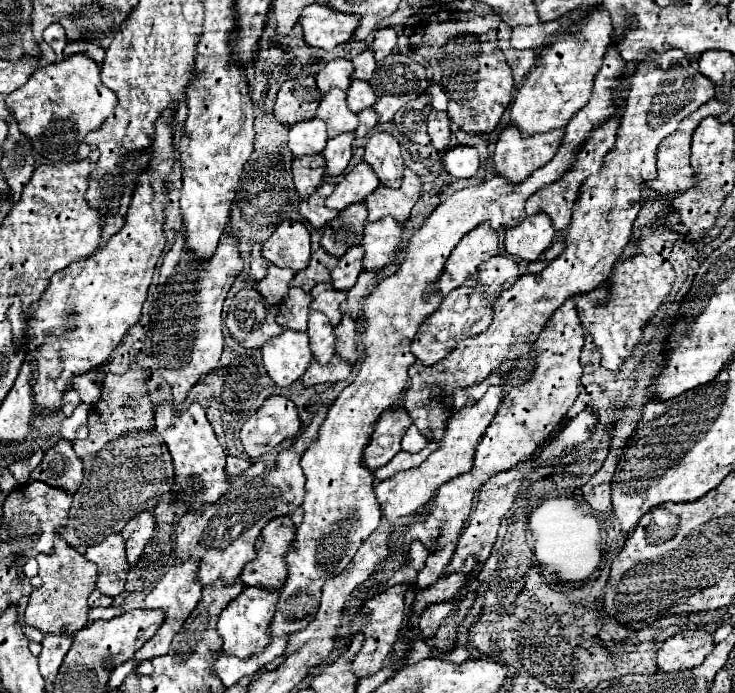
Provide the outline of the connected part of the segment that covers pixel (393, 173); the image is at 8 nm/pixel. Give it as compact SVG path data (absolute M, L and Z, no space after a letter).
M374 134L366 144L364 162L372 166L384 186L398 188L398 184L402 184L404 158L398 140L392 134Z

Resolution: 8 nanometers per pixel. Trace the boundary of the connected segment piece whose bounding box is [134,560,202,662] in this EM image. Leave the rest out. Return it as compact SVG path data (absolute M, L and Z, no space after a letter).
M186 560L182 564L174 564L174 568L170 568L166 572L166 576L154 586L154 590L146 596L146 608L162 608L166 612L166 620L160 626L158 634L154 638L150 638L138 652L136 652L136 660L152 660L156 656L162 656L168 652L168 646L174 638L174 634L182 628L184 620L190 616L190 612L198 606L198 600L202 596L202 586L198 584L198 562L196 560Z

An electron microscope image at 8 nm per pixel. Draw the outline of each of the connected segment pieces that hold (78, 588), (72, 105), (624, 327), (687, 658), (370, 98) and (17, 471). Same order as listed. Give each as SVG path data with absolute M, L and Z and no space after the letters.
M56 534L54 554L38 554L38 576L42 578L42 586L30 594L28 608L24 612L24 620L28 626L38 628L44 634L76 634L88 624L88 596L96 588L96 564L88 562L80 552L70 548L66 540Z
M70 56L68 60L36 70L24 86L20 86L16 92L12 92L6 98L6 108L12 114L12 118L18 122L18 128L24 132L24 136L30 138L38 154L42 154L50 162L64 162L76 154L86 134L92 130L98 130L106 122L106 118L114 112L116 96L110 88L102 84L100 68L94 60L90 60L88 56Z
M664 226L644 228L642 240L638 242L638 254L632 256L630 260L616 264L610 274L608 302L602 306L592 306L586 294L576 296L580 320L588 330L588 334L592 336L596 348L600 350L600 356L602 356L600 364L606 370L620 372L622 362L630 358L634 348L642 342L642 330L656 316L658 308L666 302L676 278L676 272L668 258L670 258L672 246L678 242L680 242L680 236L676 232L668 232Z
M684 630L670 636L658 650L658 668L664 672L678 672L696 668L714 650L712 634L704 630Z
M352 80L348 88L348 108L352 112L362 112L364 108L370 108L376 102L376 94L368 82L362 80Z
M38 450L32 456L28 456L24 460L18 460L18 462L14 462L12 466L9 466L9 470L19 485L23 486L28 484L30 473L42 462L42 456L44 456L44 452Z

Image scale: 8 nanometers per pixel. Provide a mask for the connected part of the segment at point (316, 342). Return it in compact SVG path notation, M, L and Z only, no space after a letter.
M310 312L308 336L314 358L320 364L330 362L330 358L334 356L334 328L330 326L328 318L322 312Z

